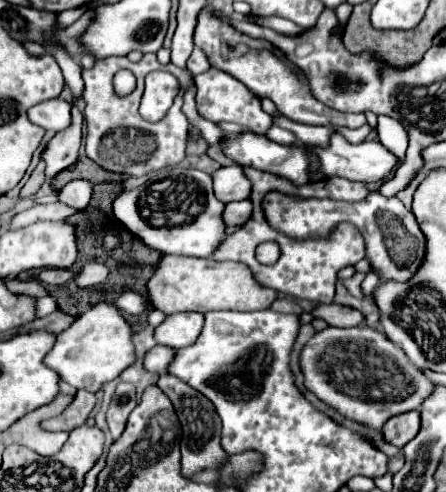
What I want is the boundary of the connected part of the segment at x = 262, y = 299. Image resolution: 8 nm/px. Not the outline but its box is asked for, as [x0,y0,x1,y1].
[146,255,276,315]

